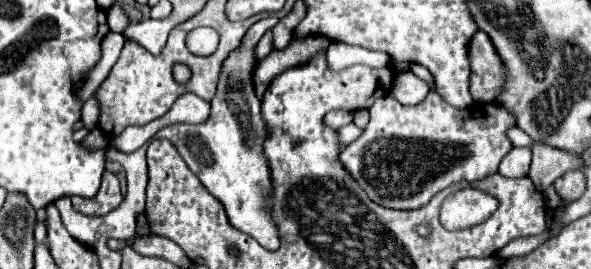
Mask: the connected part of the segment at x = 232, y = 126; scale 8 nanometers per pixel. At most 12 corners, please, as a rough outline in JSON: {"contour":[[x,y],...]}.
{"contour":[[255,22],[225,58],[211,114],[167,138],[231,226],[279,248],[265,212]]}

